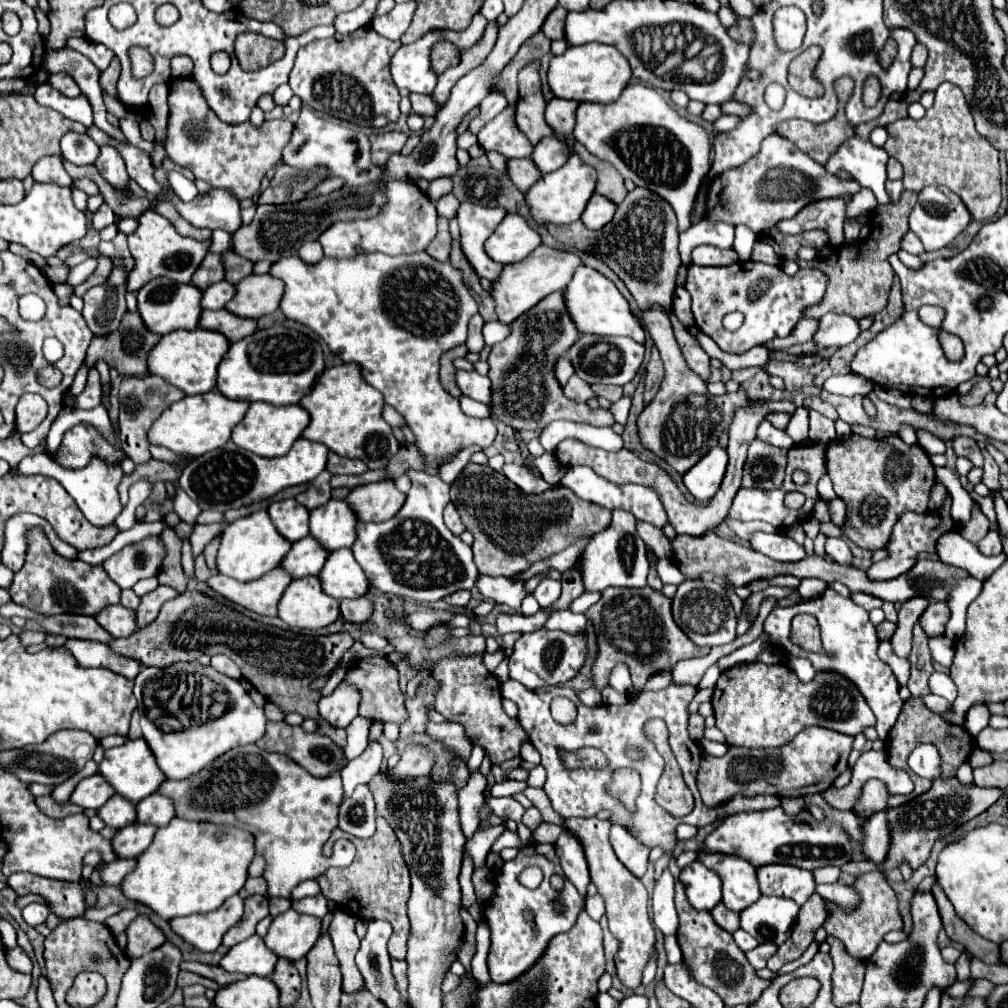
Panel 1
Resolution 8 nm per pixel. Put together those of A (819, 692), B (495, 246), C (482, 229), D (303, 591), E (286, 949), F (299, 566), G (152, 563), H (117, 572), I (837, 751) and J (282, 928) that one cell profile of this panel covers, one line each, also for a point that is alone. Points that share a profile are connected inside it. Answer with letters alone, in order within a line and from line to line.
A
B
C
D
E J
F
G H
I

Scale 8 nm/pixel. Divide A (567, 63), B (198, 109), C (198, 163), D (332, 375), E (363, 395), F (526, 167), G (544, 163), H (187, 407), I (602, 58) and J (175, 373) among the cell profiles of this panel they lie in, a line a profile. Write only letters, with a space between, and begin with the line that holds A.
A I
B C
D E
F
G
H
J

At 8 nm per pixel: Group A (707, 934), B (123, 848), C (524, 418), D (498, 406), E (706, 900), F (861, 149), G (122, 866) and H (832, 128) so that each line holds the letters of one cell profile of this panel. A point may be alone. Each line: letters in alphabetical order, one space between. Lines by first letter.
A
B
C D
E
F
G
H

